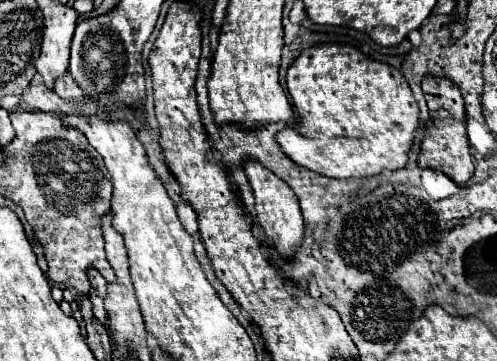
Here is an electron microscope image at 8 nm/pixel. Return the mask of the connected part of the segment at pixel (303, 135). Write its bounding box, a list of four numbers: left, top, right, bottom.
[279,44,419,178]

